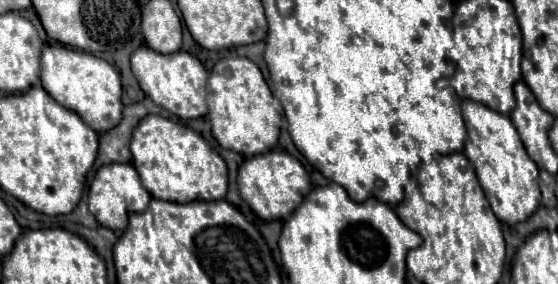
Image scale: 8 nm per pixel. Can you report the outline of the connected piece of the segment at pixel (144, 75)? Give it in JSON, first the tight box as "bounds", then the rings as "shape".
{"bounds":[132,46,208,120],"shape":[[[140,46],[132,54],[132,72],[150,100],[174,116],[182,120],[202,118],[208,114],[206,106],[206,78],[208,72],[200,64],[200,60],[188,52],[174,52],[174,54],[158,54],[148,46]]]}

